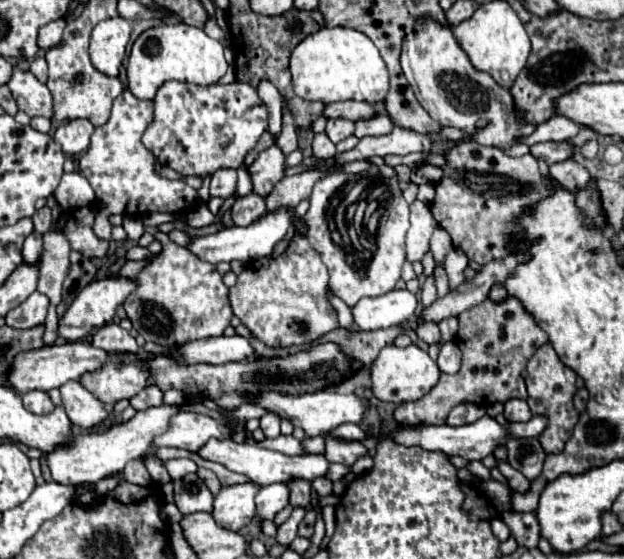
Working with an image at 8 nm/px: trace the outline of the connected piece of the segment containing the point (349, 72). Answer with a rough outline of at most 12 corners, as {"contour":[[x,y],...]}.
{"contour":[[322,27],[290,53],[308,101],[384,101],[388,69],[360,31]]}

